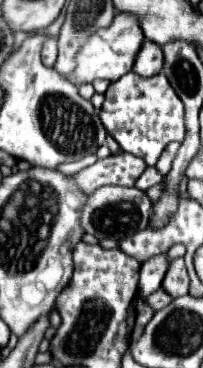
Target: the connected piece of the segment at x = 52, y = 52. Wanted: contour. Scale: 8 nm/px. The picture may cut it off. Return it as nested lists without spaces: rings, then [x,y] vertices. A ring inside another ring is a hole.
[[[46,38],[46,40],[44,40],[44,46],[42,46],[42,62],[48,64],[48,66],[54,66],[56,54],[58,54],[56,38]]]

